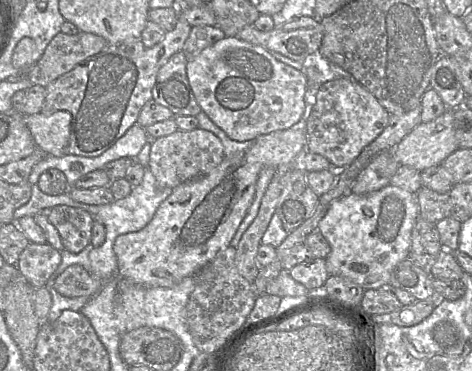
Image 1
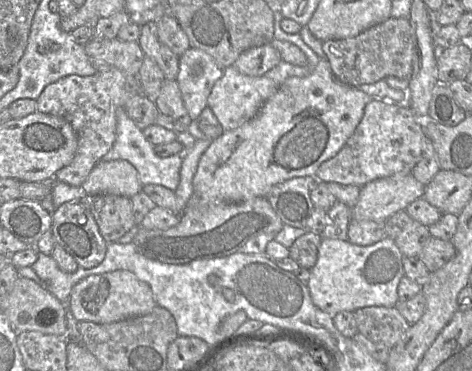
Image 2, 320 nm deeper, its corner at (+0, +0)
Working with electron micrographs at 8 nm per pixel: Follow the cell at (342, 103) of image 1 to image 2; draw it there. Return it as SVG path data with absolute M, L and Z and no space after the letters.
M390 98L372 99L363 117L340 151L318 167L315 177L323 182L364 186L370 181L393 175L406 175L421 159L425 149L423 120L410 107L401 107Z

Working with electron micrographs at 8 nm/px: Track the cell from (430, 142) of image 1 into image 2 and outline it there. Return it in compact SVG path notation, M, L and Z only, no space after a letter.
M412 173L393 175L368 182L361 187L357 203L351 208L351 219L386 222L398 211L406 210L414 200L423 197L426 185L419 182Z

